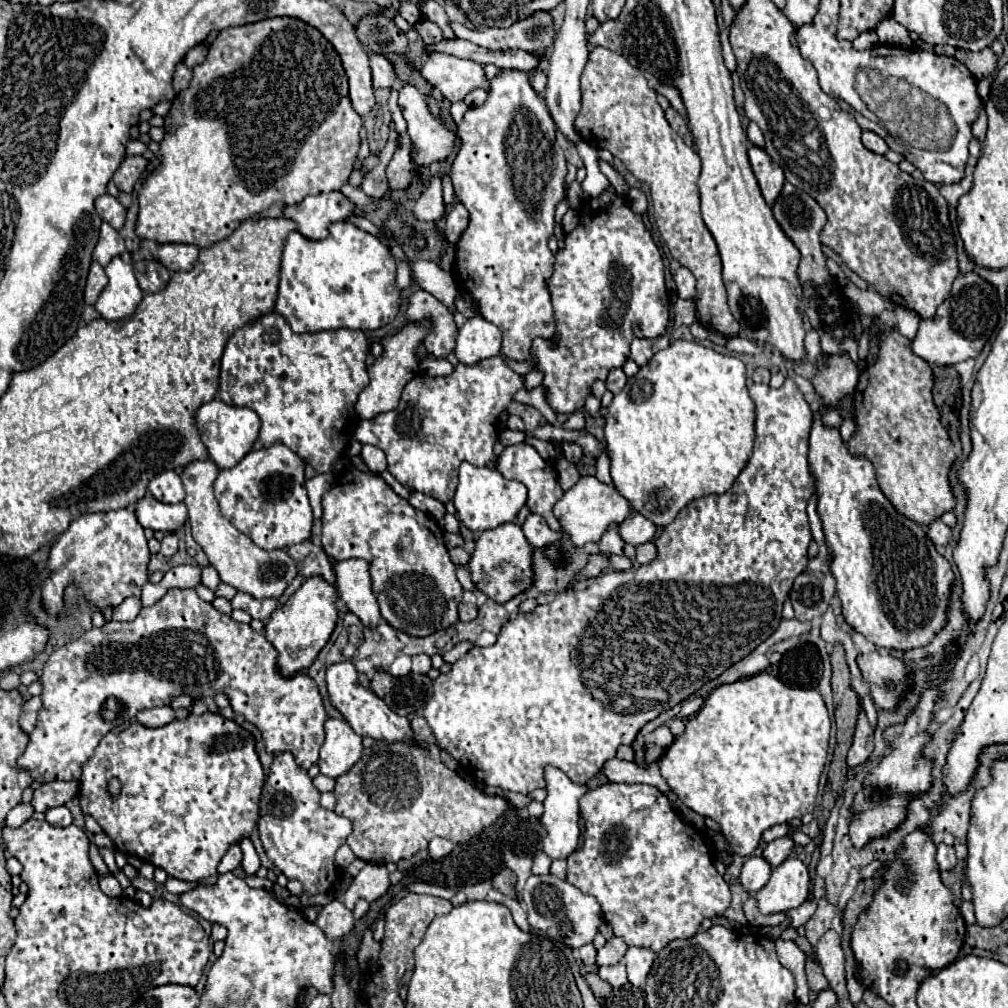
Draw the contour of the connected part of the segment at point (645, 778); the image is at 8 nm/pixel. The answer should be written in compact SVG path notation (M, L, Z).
M610 759L610 763L606 763L606 767L602 769L604 775L610 781L620 781L620 783L646 783L646 785L654 785L658 787L662 793L670 793L672 789L668 787L668 783L662 779L662 775L658 775L658 763L648 765L648 767L638 767L635 762L620 761L620 759Z

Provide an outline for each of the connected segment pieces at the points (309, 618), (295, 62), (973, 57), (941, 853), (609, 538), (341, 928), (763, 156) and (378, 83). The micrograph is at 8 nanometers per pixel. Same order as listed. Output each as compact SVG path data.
M310 577L302 587L280 607L274 609L264 625L264 637L278 651L278 671L282 677L292 677L308 669L318 657L320 649L328 643L336 625L336 589L324 579Z
M270 17L248 25L236 25L220 31L216 41L210 45L208 57L202 65L194 67L194 77L190 81L190 87L182 91L174 103L170 113L166 115L166 137L160 143L160 155L162 165L158 171L154 171L144 187L138 193L140 201L140 213L136 223L136 233L142 239L154 239L160 245L162 243L190 243L196 247L210 247L226 237L230 237L240 223L246 219L258 219L258 217L280 217L284 205L300 203L308 195L320 195L338 191L344 181L348 181L352 173L354 159L360 149L360 129L362 129L362 117L354 111L350 95L348 95L348 77L342 67L340 55L336 53L334 45L312 25L304 23L296 17Z
M990 47L982 49L982 51L964 51L964 49L956 49L956 55L954 55L960 63L964 63L970 73L974 77L990 77L992 71L996 69L996 63L998 63L998 57L994 55L994 51Z
M940 843L938 845L938 853L936 853L936 863L942 871L948 871L948 869L954 869L956 865L956 855L954 855L954 847L950 845L944 845Z
M612 523L610 529L602 535L600 543L598 543L598 549L600 553L614 553L614 555L626 555L630 559L634 559L636 555L636 547L634 545L628 545L622 537L620 537L620 531L618 531L618 525Z
M334 899L326 907L322 907L314 925L320 927L330 941L336 941L342 939L354 927L354 917L352 911L348 911L338 899Z
M750 147L748 157L750 157L750 163L752 163L754 175L758 179L758 185L762 189L762 195L764 195L766 203L772 207L774 201L776 201L776 197L782 191L784 181L786 181L784 179L784 171L782 171L782 167L778 167L778 163L774 163L770 159L770 155L764 149Z
M370 55L370 67L372 67L372 83L374 89L382 89L382 87L398 87L398 79L394 75L394 67L388 59L384 59L382 55Z

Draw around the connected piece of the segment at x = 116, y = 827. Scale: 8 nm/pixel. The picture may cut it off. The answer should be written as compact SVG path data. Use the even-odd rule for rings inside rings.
M206 711L202 715L190 713L186 719L174 719L164 727L132 723L122 733L108 733L82 767L78 797L82 813L98 821L120 853L160 867L170 877L208 887L216 885L218 863L226 851L252 835L258 821L262 785L264 769L256 753L254 735L236 721ZM112 777L122 783L118 797L108 793L108 781Z

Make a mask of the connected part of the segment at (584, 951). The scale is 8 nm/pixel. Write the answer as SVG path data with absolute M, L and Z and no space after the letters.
M592 943L580 947L580 949L578 949L578 955L580 955L580 959L584 961L584 965L590 965L590 967L592 967L594 961L596 961L596 949L594 949Z

